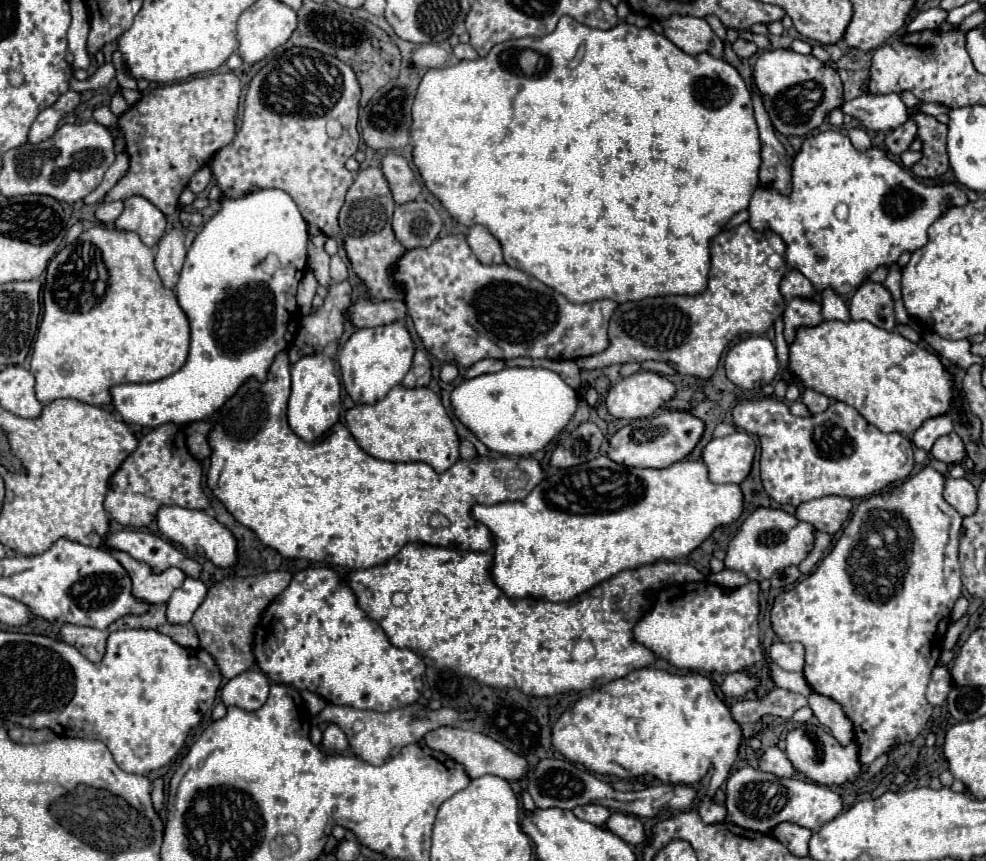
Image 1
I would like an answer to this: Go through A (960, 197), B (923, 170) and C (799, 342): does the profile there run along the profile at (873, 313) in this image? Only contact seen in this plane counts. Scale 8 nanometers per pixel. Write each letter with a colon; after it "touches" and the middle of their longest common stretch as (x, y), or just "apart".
A: touches (859, 285)
B: apart
C: touches (873, 324)

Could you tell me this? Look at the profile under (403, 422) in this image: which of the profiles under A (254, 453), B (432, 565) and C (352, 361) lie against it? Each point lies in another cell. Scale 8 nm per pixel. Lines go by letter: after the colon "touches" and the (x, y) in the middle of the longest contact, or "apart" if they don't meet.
A: touches (394, 461)
B: apart
C: touches (378, 400)

